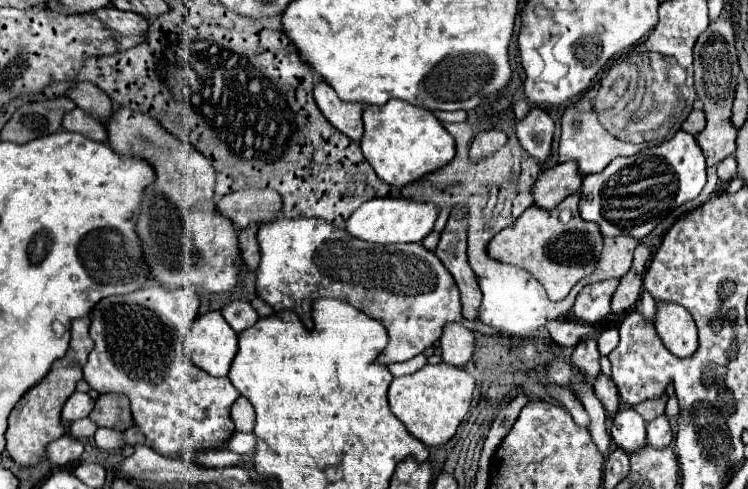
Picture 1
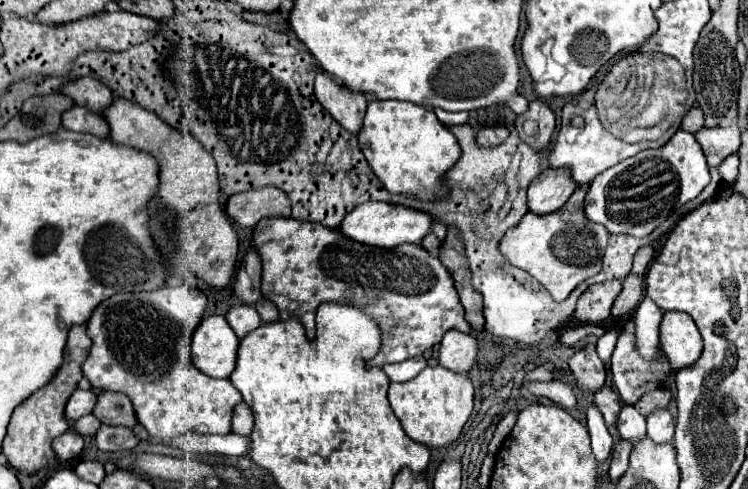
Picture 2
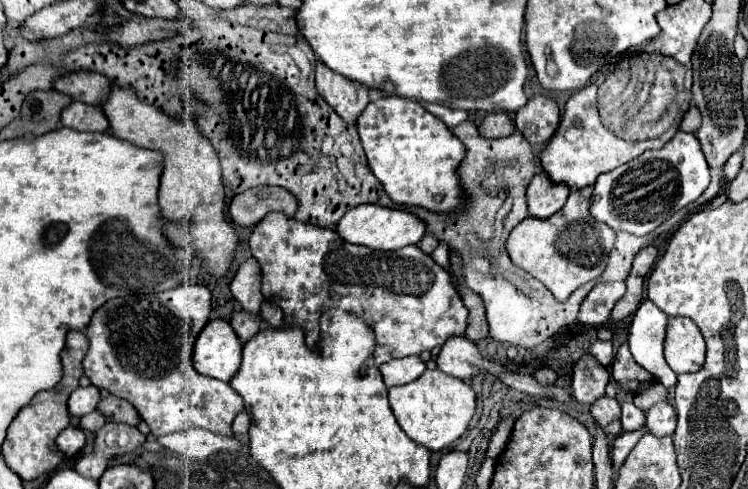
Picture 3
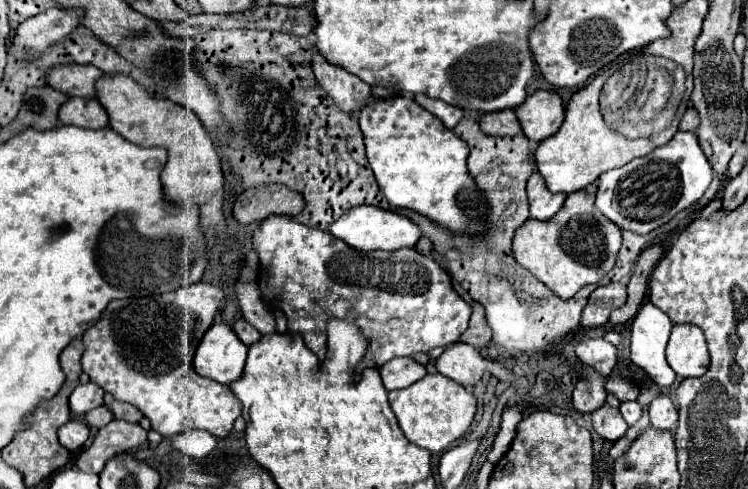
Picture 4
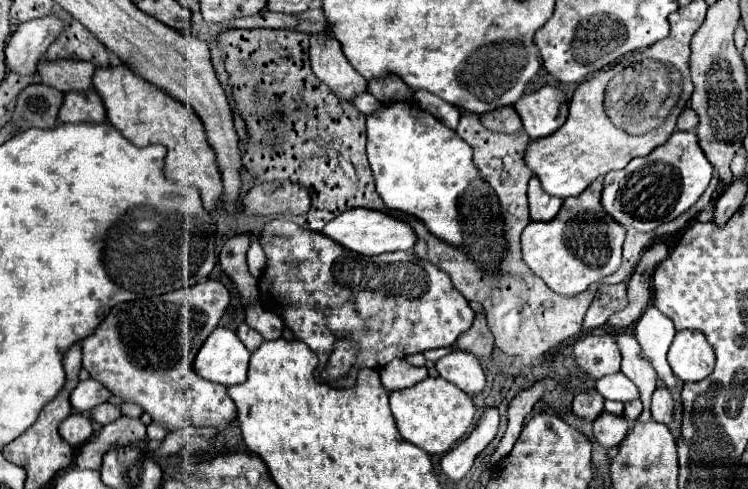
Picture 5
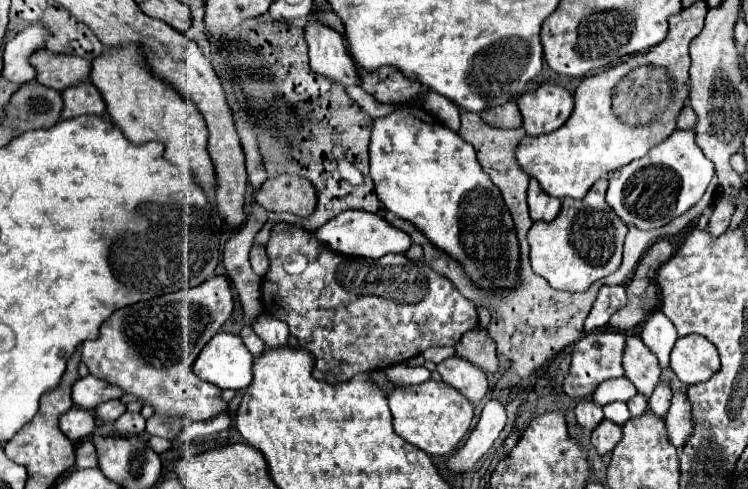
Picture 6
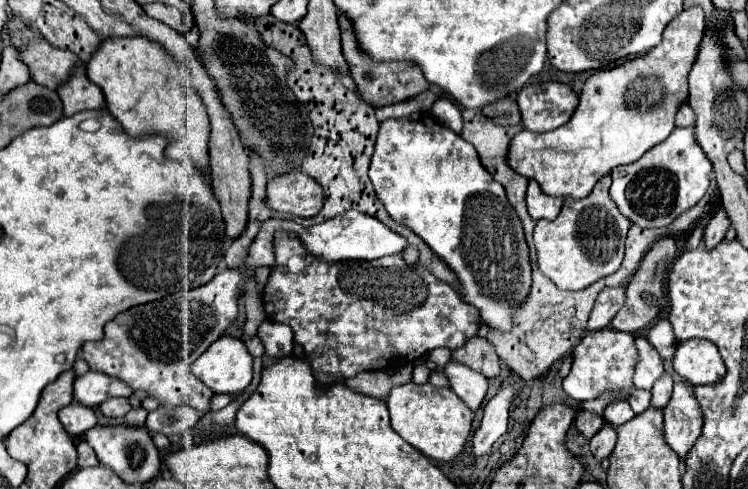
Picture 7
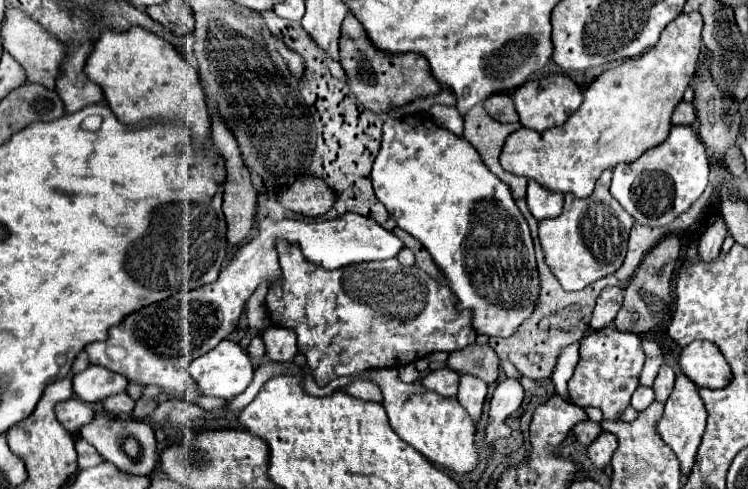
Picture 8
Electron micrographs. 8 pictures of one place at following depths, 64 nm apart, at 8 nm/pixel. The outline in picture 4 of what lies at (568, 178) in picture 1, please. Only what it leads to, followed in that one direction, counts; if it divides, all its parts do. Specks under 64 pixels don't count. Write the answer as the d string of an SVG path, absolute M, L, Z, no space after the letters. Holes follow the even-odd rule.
M534 172L528 180L528 202L530 202L530 218L536 220L550 220L558 208L564 204L564 194L548 192L544 180Z

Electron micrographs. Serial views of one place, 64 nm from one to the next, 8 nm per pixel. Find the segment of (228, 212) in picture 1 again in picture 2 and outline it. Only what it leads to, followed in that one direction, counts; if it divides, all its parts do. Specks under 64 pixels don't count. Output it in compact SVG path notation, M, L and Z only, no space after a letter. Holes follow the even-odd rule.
M264 186L230 196L226 204L226 212L242 228L252 228L262 218L290 216L290 204L288 204L288 196L280 188Z

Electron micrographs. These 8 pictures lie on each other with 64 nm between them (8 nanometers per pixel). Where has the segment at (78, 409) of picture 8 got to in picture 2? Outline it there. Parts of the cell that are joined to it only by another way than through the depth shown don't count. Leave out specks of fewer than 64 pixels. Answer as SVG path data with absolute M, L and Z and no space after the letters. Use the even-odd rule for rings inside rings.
M74 430L64 432L62 436L58 436L58 438L52 442L52 448L54 448L54 452L58 454L60 460L70 460L70 458L80 456L82 446L84 446L82 436L80 436L78 432L74 432Z

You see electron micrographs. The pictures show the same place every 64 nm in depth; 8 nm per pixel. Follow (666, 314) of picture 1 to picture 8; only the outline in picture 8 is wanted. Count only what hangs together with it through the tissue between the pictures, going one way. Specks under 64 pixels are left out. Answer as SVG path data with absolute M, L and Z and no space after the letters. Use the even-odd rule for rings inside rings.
M696 340L682 348L680 366L682 372L696 386L712 388L712 390L728 386L732 376L732 370L726 358L722 356L722 352L718 352L718 348L712 342L704 342L704 340Z

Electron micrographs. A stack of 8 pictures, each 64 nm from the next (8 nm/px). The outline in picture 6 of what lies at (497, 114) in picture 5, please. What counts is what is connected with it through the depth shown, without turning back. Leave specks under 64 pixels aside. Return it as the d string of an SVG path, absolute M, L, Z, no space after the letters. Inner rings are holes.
M510 100L508 104L502 104L502 106L484 110L482 118L496 128L518 128L518 126L522 126L522 116L520 116L520 110L518 110L514 100Z

